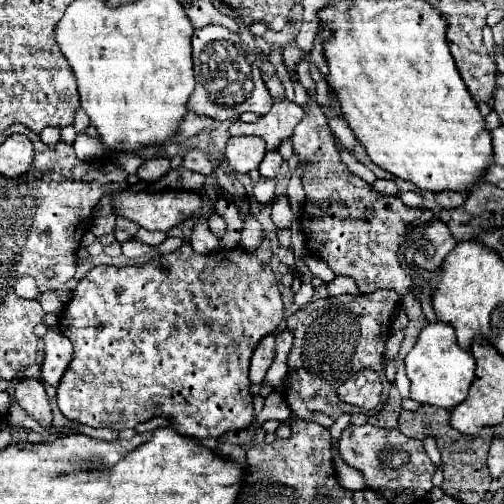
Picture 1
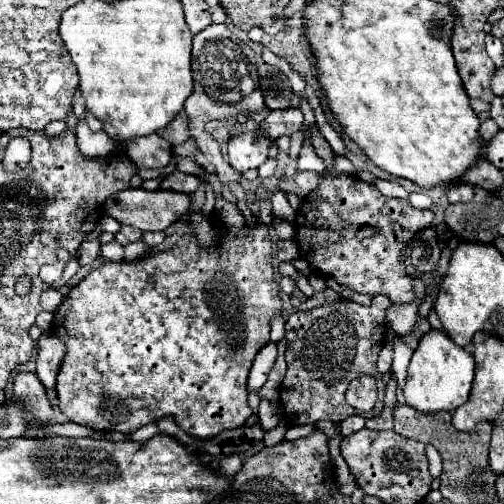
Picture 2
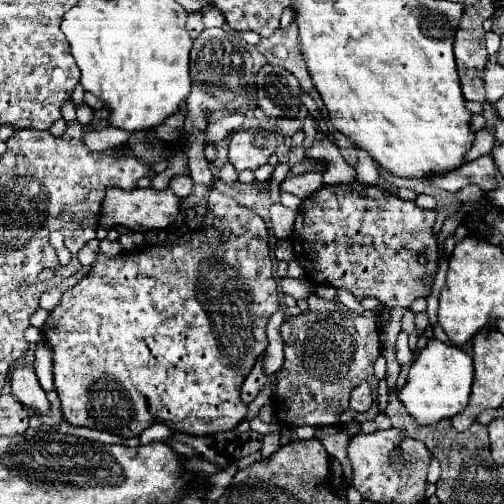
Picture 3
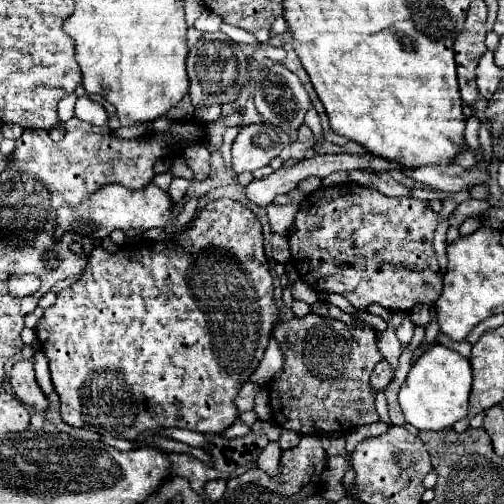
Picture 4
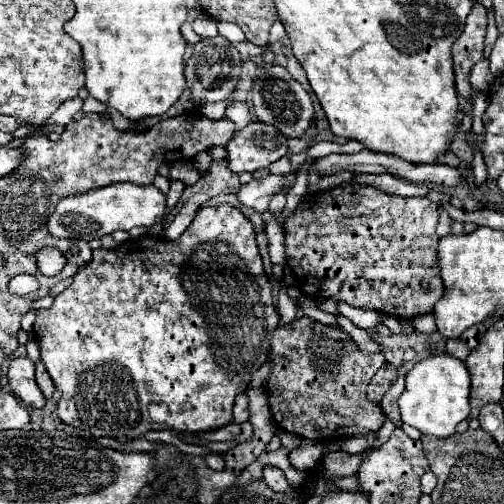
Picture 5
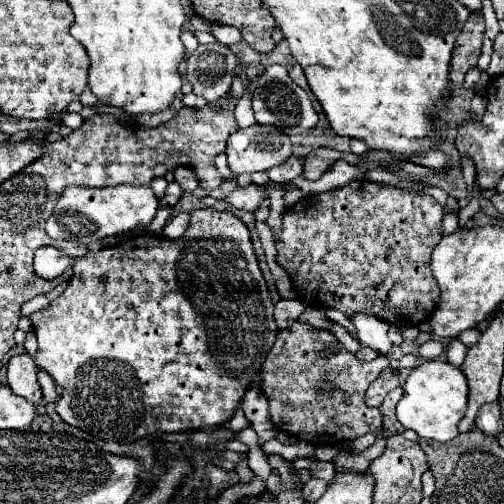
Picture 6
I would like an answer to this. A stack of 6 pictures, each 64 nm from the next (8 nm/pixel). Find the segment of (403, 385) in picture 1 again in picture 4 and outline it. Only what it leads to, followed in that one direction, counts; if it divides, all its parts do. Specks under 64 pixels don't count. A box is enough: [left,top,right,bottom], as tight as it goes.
[396,316,414,344]

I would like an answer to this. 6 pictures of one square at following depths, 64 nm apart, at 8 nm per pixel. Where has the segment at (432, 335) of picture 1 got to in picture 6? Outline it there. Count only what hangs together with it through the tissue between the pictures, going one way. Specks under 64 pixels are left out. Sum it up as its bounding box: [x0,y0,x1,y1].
[396,360,468,442]

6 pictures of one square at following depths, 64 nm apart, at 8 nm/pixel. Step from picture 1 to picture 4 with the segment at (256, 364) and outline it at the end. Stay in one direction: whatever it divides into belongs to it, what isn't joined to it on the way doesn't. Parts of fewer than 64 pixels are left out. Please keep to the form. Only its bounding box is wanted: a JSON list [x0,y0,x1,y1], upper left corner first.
[234,382,258,414]

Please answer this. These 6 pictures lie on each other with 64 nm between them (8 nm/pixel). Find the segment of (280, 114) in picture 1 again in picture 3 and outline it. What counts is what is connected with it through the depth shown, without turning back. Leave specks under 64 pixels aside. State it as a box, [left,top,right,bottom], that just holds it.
[276,120,302,136]

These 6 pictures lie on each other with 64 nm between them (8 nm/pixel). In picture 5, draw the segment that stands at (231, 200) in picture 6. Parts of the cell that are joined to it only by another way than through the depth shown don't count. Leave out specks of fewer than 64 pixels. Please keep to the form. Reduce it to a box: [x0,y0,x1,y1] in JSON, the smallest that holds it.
[236,174,296,212]

